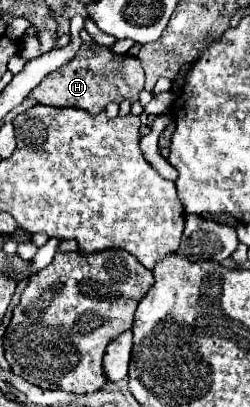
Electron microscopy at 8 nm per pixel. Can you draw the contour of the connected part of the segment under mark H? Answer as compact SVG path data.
M83 44L77 56L59 70L47 74L43 82L29 94L29 98L33 98L37 104L47 104L47 106L81 108L95 116L103 112L109 102L123 102L123 100L129 100L131 104L137 102L143 84L145 84L145 74L137 58L117 56L107 46L97 46L97 50L91 50L87 44Z

